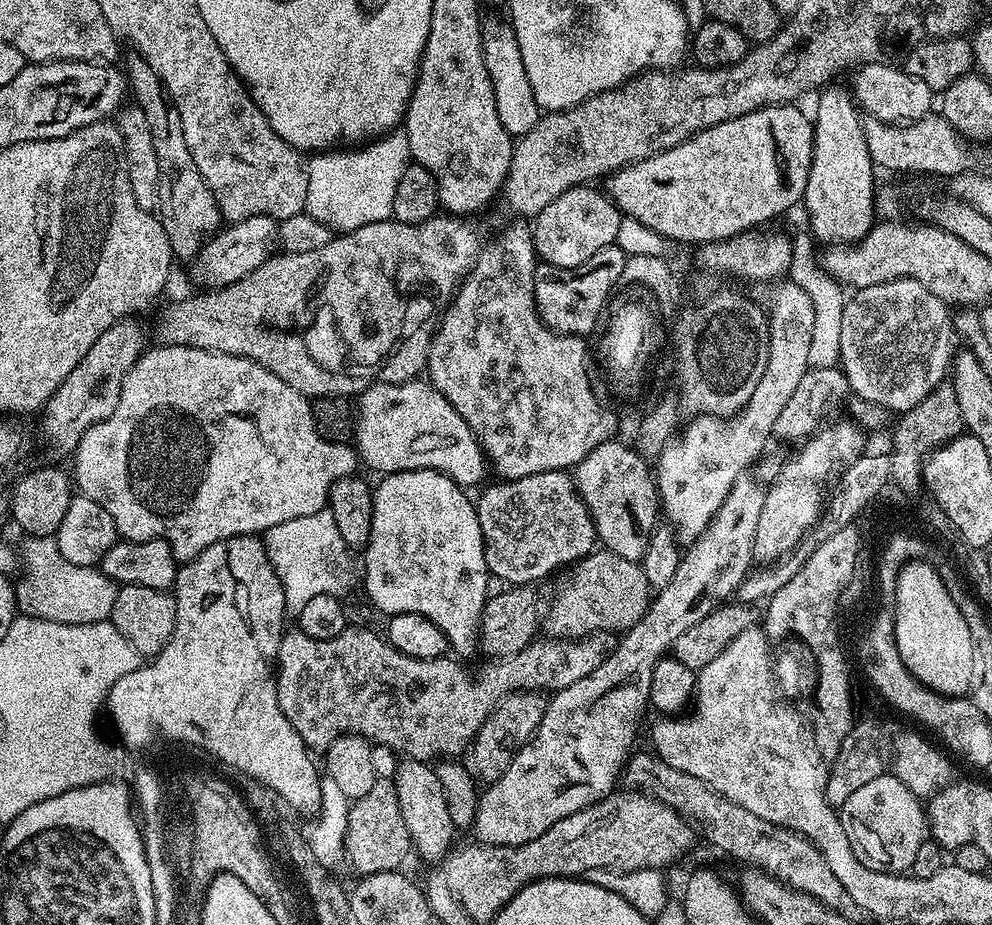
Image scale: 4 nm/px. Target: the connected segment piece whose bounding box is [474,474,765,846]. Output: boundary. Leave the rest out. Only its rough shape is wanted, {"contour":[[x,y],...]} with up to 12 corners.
{"contour":[[742,475],[602,665],[479,793],[481,845],[615,791],[654,666],[753,571]]}

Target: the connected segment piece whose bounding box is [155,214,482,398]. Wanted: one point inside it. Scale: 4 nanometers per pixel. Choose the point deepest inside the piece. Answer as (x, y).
(362, 310)

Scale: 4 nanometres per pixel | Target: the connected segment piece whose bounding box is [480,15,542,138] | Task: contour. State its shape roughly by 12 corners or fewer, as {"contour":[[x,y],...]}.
{"contour":[[480,21],[498,119],[512,137],[534,130],[534,102],[512,21]]}

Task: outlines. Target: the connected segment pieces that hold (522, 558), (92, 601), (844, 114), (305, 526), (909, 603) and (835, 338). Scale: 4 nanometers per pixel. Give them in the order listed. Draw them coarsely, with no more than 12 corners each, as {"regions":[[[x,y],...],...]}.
{"regions":[[[567,471],[475,501],[491,575],[532,586],[597,547]],[[28,536],[16,580],[25,616],[108,620],[117,583],[74,566],[50,536]],[[847,87],[814,112],[802,208],[821,245],[877,223],[877,173]],[[328,507],[263,533],[284,610],[339,593],[346,549]],[[931,563],[901,570],[894,634],[914,679],[963,697],[969,627]],[[807,231],[792,241],[791,283],[814,306],[811,367],[840,362],[845,289]]]}

